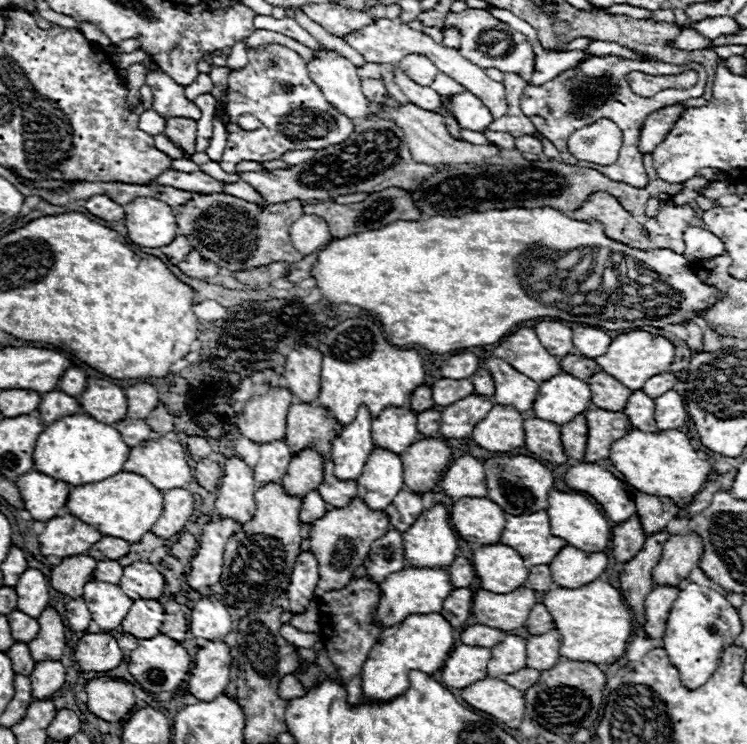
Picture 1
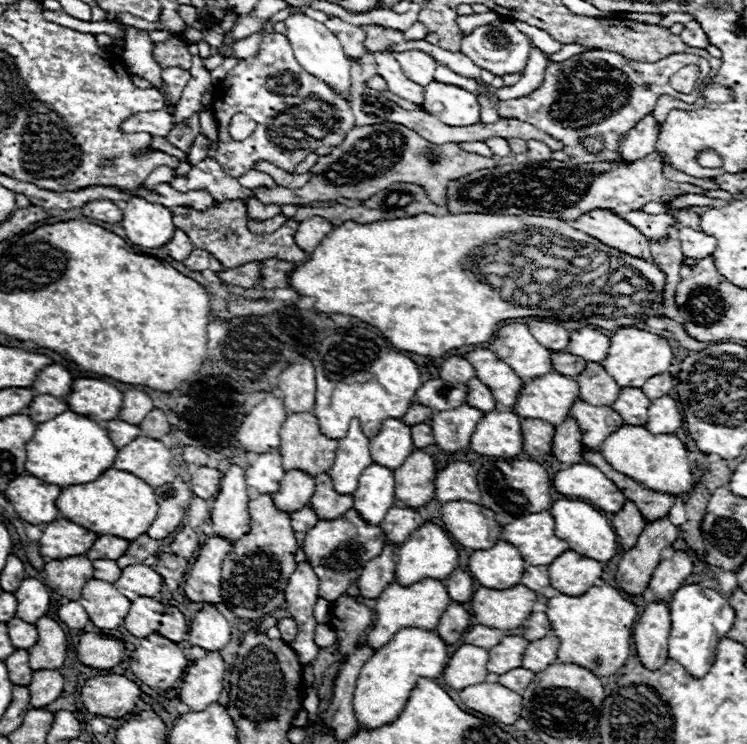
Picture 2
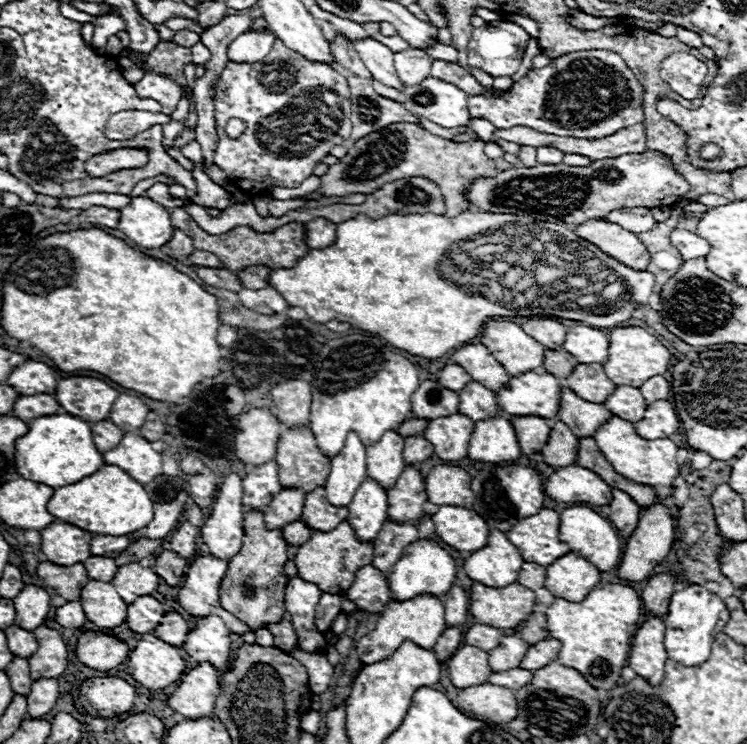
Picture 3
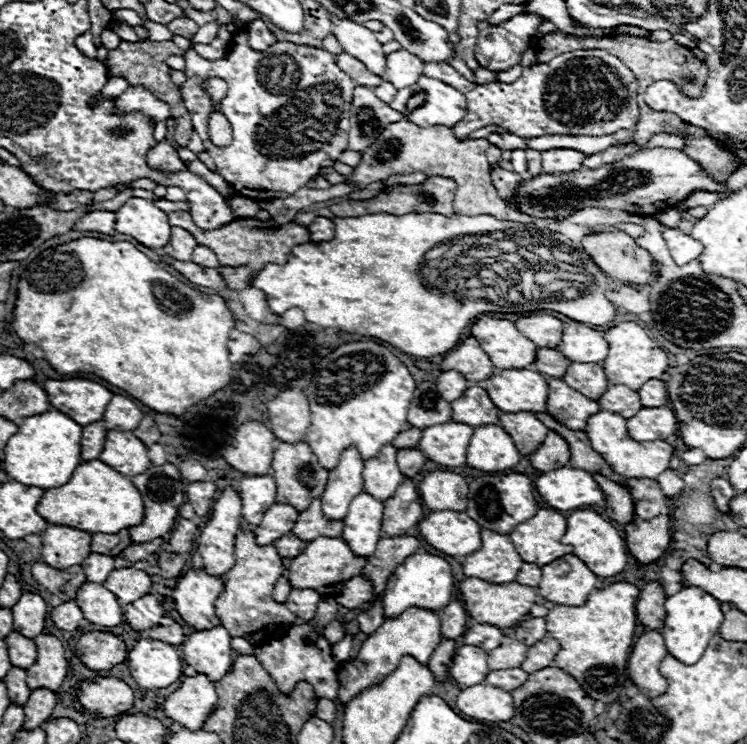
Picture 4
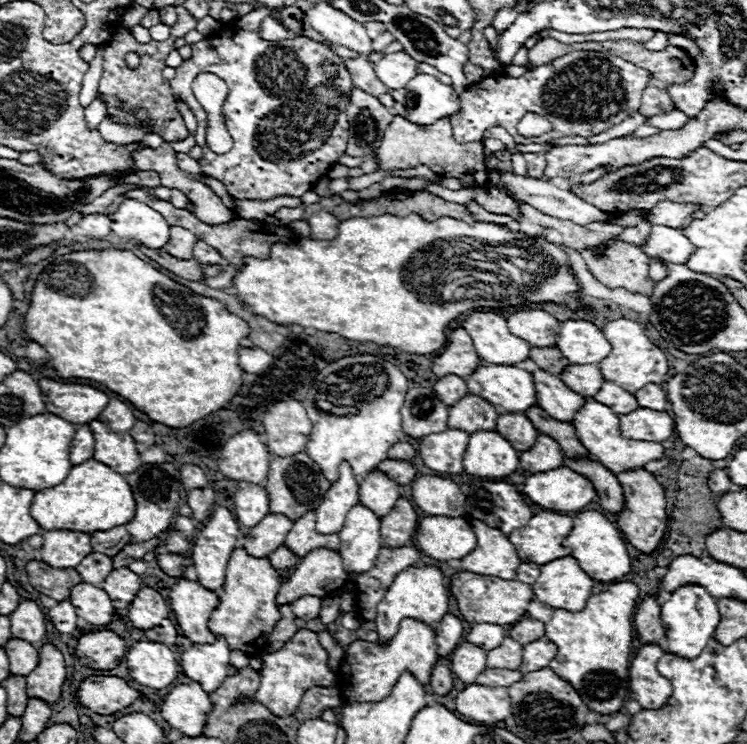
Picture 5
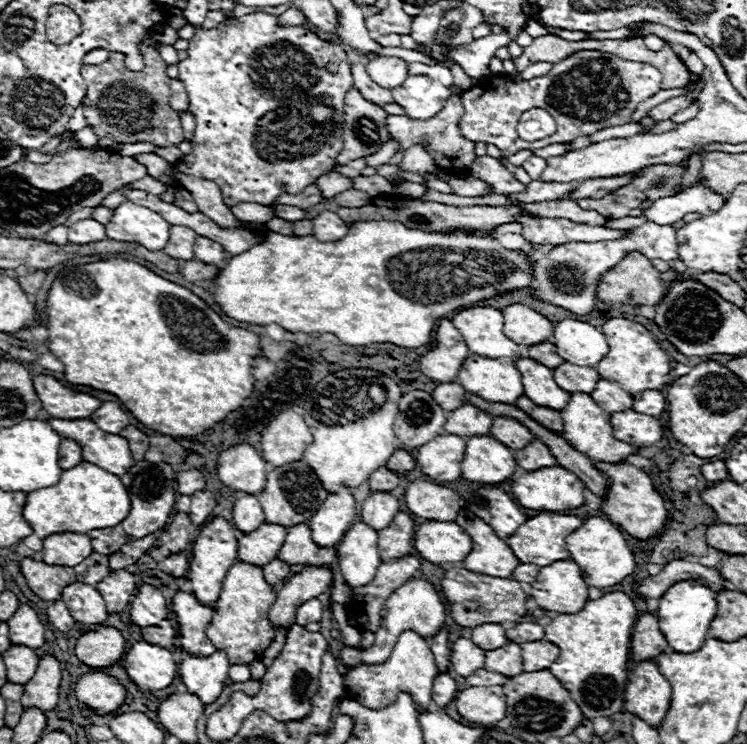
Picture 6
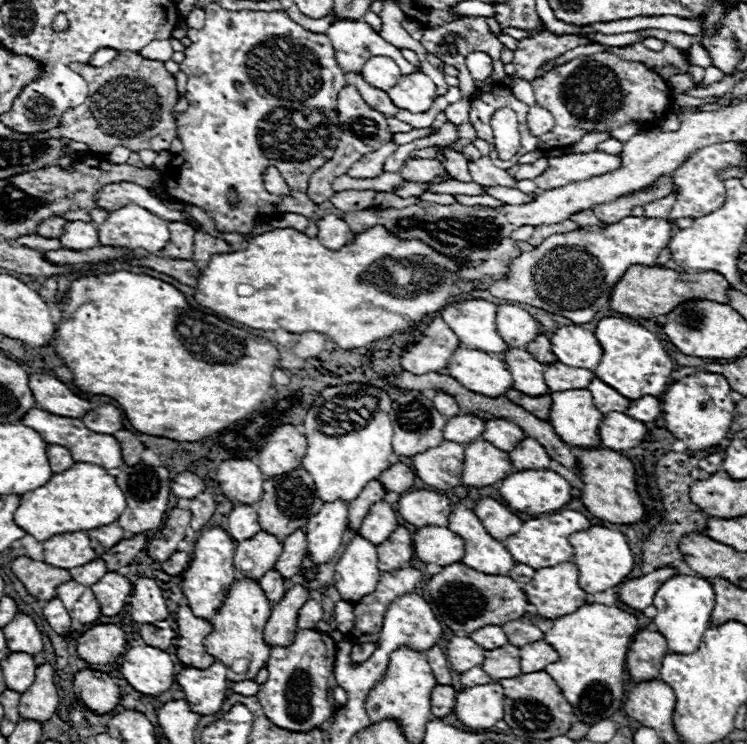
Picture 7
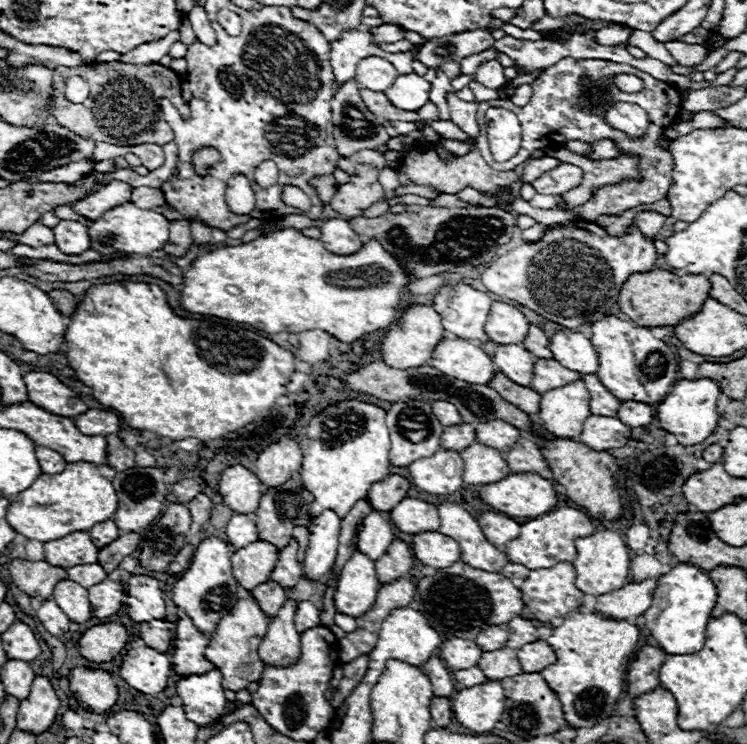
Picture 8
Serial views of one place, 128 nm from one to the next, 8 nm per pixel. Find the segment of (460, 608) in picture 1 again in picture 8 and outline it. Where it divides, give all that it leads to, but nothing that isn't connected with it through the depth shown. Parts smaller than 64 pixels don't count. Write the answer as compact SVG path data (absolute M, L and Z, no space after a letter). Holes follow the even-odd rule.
M434 696L432 704L430 704L430 714L432 720L438 728L446 728L450 724L452 718L452 710L450 710L450 698L442 698L442 696Z

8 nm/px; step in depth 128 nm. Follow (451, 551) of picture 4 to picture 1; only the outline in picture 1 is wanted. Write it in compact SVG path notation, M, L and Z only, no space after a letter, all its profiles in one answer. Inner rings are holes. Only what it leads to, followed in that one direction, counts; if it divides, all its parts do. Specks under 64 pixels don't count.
M460 498L450 510L450 524L466 542L492 546L500 542L506 516L488 498Z

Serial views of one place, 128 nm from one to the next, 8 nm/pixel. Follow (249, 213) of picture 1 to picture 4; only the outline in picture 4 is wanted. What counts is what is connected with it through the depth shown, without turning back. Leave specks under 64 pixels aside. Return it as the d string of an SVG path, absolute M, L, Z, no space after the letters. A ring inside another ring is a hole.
M170 212L168 214L172 226L180 226L192 236L196 236L196 242L216 252L222 266L248 266L252 272L262 270L266 264L286 264L288 256L294 246L308 244L310 232L304 226L298 226L294 222L288 224L276 224L276 222L260 222L256 218L240 218L232 220L230 224L216 228L216 230L202 230L192 222L192 216L188 212Z

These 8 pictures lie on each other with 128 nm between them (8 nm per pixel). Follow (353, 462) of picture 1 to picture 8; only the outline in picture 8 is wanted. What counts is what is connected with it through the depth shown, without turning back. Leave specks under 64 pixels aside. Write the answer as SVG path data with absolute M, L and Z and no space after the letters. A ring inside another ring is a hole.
M324 510L308 526L310 544L302 562L302 570L308 578L316 580L330 572L338 554L338 536L340 536L340 516L332 510Z

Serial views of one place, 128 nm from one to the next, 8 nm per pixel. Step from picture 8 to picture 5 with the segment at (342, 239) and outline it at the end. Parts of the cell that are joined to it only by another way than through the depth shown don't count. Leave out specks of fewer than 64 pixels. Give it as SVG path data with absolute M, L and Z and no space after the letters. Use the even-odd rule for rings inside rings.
M318 212L308 220L308 224L312 240L332 240L338 234L340 220L330 212Z

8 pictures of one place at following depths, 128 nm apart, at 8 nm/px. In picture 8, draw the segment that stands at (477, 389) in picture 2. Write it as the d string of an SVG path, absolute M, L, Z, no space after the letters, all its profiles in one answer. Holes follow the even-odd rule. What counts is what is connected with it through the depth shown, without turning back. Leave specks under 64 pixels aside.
M466 422L446 428L444 436L440 438L440 444L446 450L464 450L474 442L476 442L476 430L472 424L466 424Z

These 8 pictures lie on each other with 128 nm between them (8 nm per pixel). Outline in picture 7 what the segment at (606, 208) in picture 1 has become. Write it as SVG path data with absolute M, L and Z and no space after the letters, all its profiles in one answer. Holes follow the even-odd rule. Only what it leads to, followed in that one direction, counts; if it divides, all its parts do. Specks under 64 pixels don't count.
M634 264L630 266L624 276L612 286L610 294L610 308L618 314L630 316L630 318L656 318L662 314L668 314L676 304L692 300L692 298L710 298L720 300L722 304L728 304L728 288L730 284L720 272L676 272L670 268L658 268L658 266L642 266Z

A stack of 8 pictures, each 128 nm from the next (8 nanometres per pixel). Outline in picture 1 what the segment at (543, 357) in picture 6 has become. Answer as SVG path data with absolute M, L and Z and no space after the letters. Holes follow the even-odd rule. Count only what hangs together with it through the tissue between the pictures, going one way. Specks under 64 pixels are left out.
M568 354L560 358L560 366L566 374L572 374L580 380L588 380L596 370L600 370L596 360L588 360L586 356L580 356L580 354Z

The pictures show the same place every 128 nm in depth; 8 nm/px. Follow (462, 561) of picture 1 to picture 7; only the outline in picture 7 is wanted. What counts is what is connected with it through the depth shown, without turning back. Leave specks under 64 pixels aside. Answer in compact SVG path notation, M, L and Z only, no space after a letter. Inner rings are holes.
M434 644L428 652L428 662L432 666L432 674L436 676L438 684L452 684L452 676L450 676L450 662L444 654L444 650L440 648L440 644Z

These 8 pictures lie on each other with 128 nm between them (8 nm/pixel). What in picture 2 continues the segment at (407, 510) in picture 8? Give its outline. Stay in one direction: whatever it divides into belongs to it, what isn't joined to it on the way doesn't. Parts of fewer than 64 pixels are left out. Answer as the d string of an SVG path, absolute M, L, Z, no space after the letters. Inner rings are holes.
M452 462L440 470L434 478L434 494L438 502L468 500L480 502L480 488L476 482L476 470L468 462Z

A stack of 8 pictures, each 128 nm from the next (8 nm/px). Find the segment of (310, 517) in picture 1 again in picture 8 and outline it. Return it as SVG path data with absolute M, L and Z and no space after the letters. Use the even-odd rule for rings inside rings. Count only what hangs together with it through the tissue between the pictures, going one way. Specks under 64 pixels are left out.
M268 580L266 584L260 584L260 588L254 588L252 590L254 598L258 600L260 608L266 610L266 616L276 616L276 612L284 606L286 602L286 594L284 594L284 588L278 586L276 582Z

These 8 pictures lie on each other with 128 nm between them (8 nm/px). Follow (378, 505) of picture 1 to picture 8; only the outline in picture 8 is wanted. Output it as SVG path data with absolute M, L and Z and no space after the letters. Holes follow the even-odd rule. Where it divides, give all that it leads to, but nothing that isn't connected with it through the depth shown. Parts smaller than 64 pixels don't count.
M354 550L338 578L334 594L336 610L352 618L358 618L374 604L378 586L380 582L376 576L374 560L370 560L360 550Z

